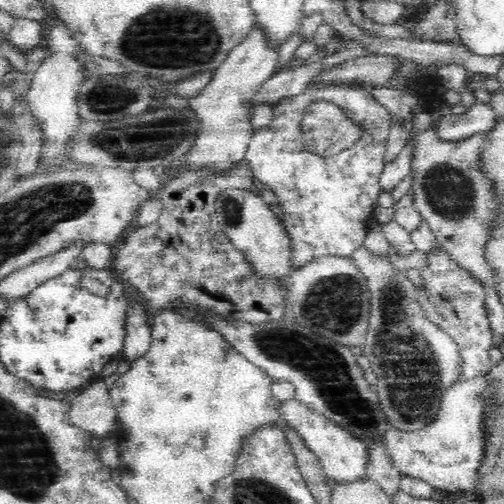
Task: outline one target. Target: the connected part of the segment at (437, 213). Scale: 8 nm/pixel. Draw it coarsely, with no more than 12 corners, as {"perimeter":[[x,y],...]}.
{"perimeter":[[410,134],[412,189],[441,248],[485,286],[488,134]]}

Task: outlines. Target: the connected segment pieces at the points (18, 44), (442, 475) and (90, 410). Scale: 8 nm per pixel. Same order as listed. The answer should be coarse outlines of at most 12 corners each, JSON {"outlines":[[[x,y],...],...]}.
{"outlines":[[[15,19],[8,42],[25,57],[40,48],[45,24]],[[494,377],[457,380],[434,422],[390,427],[395,468],[478,496]],[[103,380],[71,401],[72,424],[98,439],[117,429],[117,412]]]}

